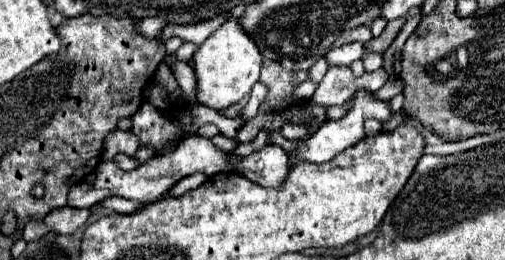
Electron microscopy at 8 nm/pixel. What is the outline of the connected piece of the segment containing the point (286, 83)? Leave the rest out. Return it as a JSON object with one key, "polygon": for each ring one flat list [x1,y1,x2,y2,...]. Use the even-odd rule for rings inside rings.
{"polygon":[[265,60,263,62,263,70,261,70,259,82,267,86,267,96,261,102,257,116,253,120,249,120,237,132,237,140,239,142,243,142,243,144,245,142,253,142,257,138,259,130,267,130,269,132,267,144,279,144,279,146,283,146,283,150,287,152,287,156,291,156,291,150,295,150,295,146,299,146,299,142,303,142,303,140,289,140,289,138,285,138,281,134,281,126,283,124,305,124,305,126,311,128,311,134,313,134,323,122,327,122,327,108,325,106,313,106,309,100,297,100,295,98,297,82,293,80,293,76,295,76,295,72,283,68,279,62,273,62,273,60]]}

